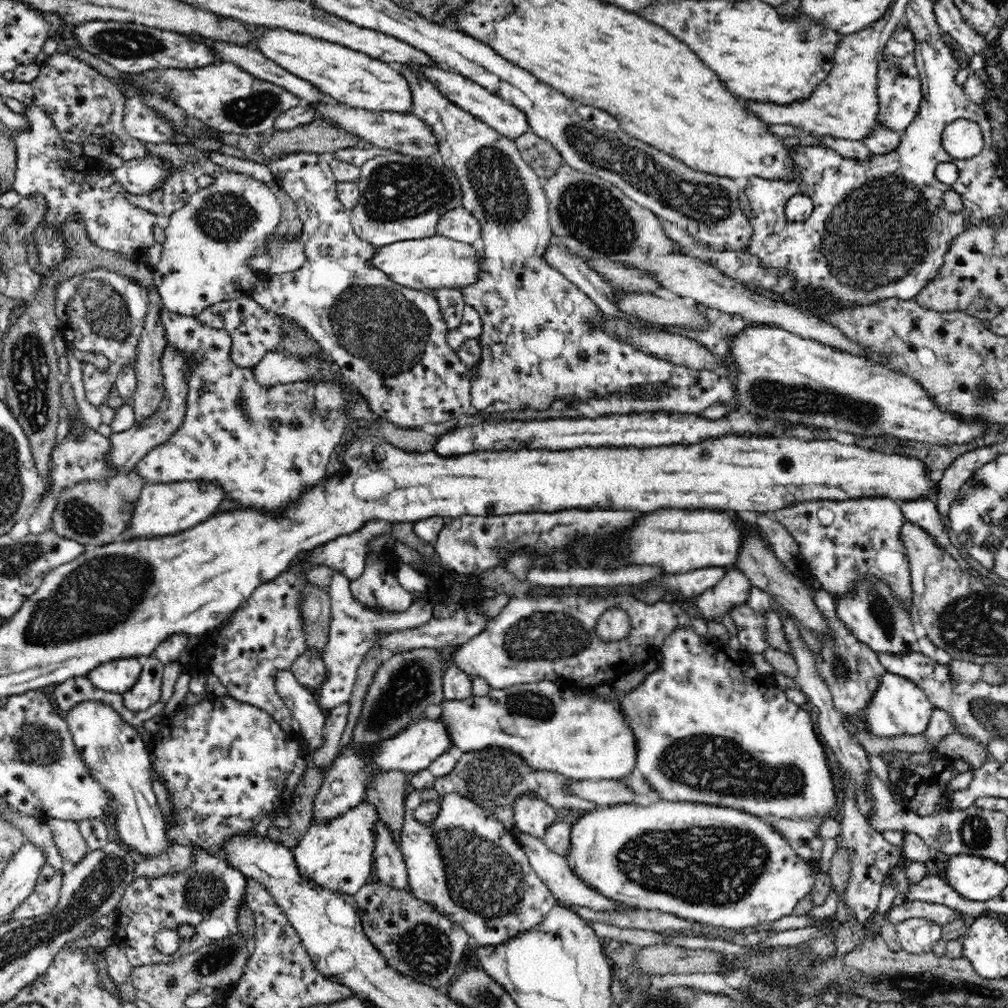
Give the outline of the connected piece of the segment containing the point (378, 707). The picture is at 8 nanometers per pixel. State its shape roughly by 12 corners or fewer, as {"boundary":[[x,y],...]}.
{"boundary":[[432,648],[389,654],[353,730],[372,759],[384,740],[444,702]]}

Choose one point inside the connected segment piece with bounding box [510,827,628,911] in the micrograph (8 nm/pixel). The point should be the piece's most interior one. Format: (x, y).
(557, 875)

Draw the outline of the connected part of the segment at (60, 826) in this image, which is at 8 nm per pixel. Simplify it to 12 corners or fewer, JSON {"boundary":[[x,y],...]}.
{"boundary":[[45,822],[68,867],[88,854],[78,822]]}

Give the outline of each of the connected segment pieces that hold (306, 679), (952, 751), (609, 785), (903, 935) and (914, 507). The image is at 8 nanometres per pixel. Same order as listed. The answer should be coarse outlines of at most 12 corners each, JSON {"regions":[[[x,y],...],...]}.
{"regions":[[[308,648],[290,666],[307,689],[325,681],[320,652]],[[958,732],[934,745],[944,759],[981,768],[985,745]],[[622,780],[578,781],[569,790],[598,807],[632,803]],[[908,918],[896,928],[910,954],[930,952],[941,939],[941,925]],[[928,497],[902,501],[906,520],[934,538],[951,533]]]}

